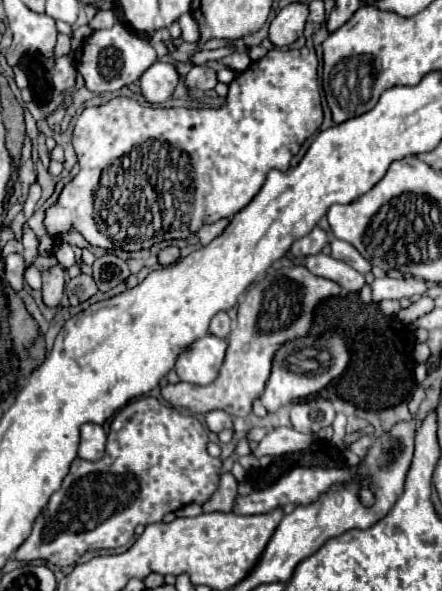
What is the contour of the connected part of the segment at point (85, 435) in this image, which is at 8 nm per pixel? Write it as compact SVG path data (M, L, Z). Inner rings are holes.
M84 424L80 428L78 456L84 460L100 460L104 456L106 432L100 424Z

